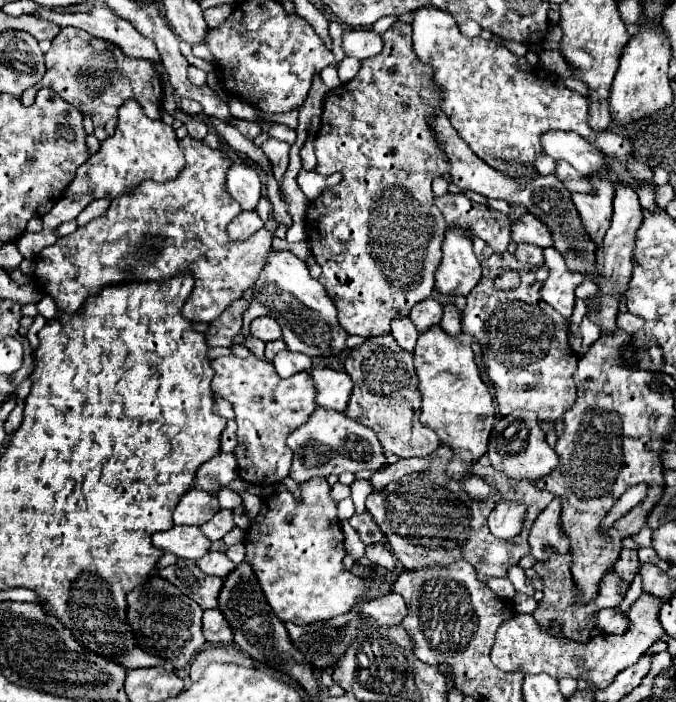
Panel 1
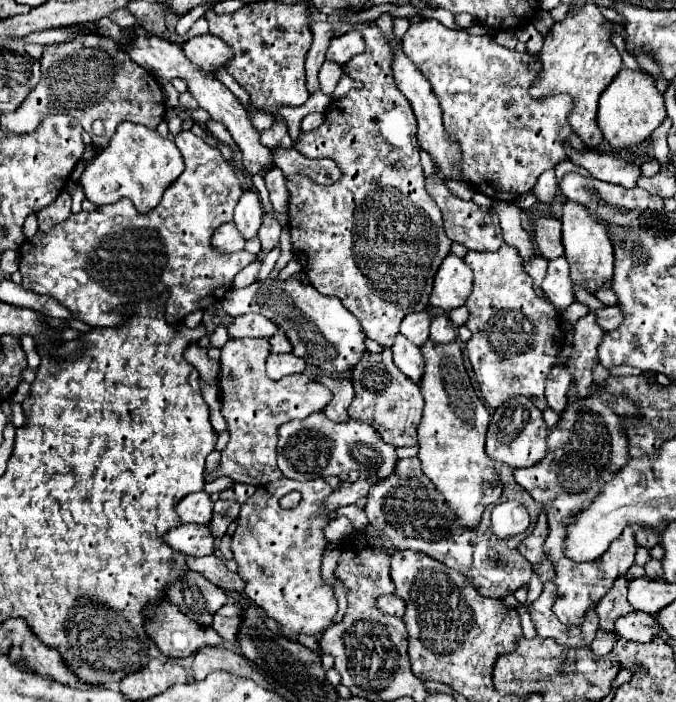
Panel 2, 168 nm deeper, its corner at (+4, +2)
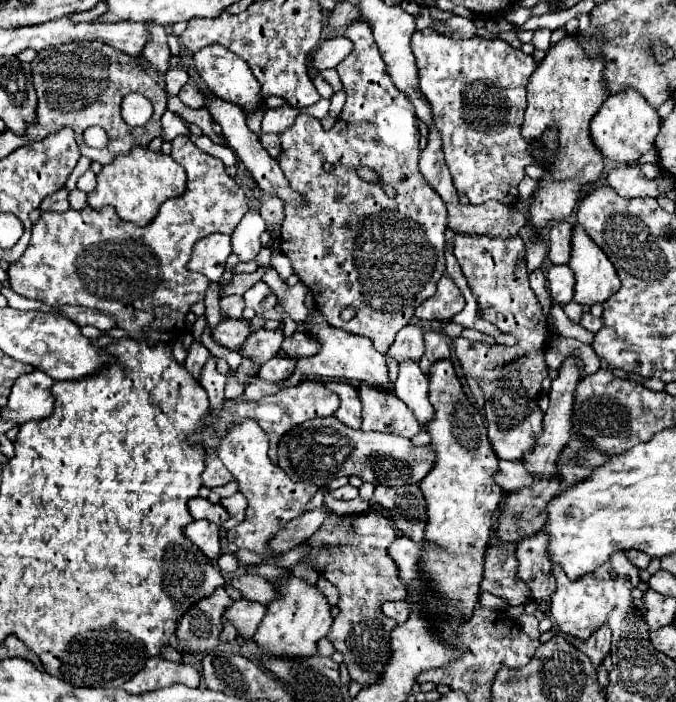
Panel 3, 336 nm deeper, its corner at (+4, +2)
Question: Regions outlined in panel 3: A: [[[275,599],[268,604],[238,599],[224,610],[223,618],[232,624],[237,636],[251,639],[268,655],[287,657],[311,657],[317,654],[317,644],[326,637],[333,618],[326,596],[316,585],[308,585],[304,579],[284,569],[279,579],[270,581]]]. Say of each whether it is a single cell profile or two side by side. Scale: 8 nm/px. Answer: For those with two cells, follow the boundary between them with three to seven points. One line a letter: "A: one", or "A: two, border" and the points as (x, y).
A: two, border (266, 605), (265, 612), (253, 637)

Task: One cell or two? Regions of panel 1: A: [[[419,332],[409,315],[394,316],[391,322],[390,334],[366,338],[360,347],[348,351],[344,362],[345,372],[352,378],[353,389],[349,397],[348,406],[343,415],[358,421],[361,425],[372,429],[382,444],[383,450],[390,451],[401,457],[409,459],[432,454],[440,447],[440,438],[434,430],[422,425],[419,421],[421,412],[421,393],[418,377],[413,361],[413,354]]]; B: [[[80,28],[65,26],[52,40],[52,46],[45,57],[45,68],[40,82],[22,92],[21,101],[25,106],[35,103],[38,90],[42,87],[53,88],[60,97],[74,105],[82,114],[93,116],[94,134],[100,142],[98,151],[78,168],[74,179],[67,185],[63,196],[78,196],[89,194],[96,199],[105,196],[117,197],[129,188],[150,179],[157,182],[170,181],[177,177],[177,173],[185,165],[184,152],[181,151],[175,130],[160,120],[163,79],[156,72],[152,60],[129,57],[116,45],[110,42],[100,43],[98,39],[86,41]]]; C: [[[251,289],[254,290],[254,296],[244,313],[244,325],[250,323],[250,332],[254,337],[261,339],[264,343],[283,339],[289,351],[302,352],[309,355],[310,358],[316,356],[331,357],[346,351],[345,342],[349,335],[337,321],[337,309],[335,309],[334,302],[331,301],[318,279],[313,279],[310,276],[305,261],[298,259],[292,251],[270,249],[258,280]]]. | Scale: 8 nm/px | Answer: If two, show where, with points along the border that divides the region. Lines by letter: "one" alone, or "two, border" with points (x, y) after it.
A: two, border (390, 333), (400, 346), (413, 353)
B: two, border (159, 119), (148, 116), (136, 100), (128, 98), (117, 110), (113, 132), (101, 141)
C: two, border (249, 322), (256, 316), (267, 315), (279, 326), (282, 338)

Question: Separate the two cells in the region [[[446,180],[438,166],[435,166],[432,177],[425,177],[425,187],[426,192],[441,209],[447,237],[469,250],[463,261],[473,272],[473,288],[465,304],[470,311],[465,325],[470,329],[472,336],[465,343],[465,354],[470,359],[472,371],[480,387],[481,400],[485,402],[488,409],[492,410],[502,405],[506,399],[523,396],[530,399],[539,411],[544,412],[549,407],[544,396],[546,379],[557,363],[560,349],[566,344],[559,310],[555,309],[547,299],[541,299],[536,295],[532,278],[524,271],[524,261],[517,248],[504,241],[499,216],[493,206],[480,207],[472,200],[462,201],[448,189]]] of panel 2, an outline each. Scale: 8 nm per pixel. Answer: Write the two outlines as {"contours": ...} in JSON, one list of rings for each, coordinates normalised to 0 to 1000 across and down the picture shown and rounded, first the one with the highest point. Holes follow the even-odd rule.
{"contours":[[[[643,236],[639,252],[629,252],[630,274],[652,298],[655,323],[669,345],[686,349],[697,358],[737,358],[747,346],[737,303],[728,295],[710,295],[701,286],[683,286],[660,265],[660,254]]],[[[747,345],[737,358],[694,356],[685,372],[700,387],[700,410],[688,433],[695,443],[688,463],[695,469],[698,479],[688,489],[688,504],[695,511],[698,528],[710,551],[712,570],[728,584],[743,577],[749,568],[774,564],[784,568],[797,585],[805,587],[812,580],[805,564],[808,540],[824,517],[828,497],[837,490],[827,442],[809,426],[800,426],[793,420],[787,396],[775,386],[775,372],[763,352]]]]}

